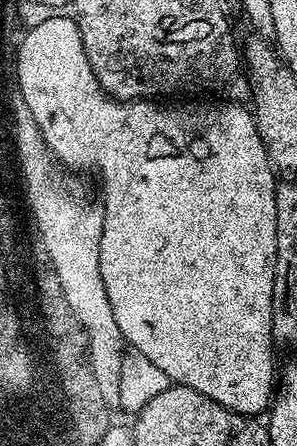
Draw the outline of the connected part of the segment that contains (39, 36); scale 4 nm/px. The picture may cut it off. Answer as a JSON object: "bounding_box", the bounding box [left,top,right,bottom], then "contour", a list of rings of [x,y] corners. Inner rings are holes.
{"bounding_box":[16,17,278,417],"contour":[[[54,17],[51,20],[44,20],[41,25],[35,25],[28,28],[25,34],[20,36],[21,45],[17,51],[16,76],[19,90],[22,91],[23,99],[27,106],[31,108],[32,116],[35,117],[35,122],[39,125],[39,132],[43,135],[43,141],[49,147],[50,153],[54,160],[62,168],[70,167],[71,170],[77,171],[97,171],[97,175],[101,178],[101,195],[105,198],[103,202],[103,210],[105,212],[105,220],[103,221],[103,237],[99,241],[99,273],[103,273],[103,289],[107,289],[107,301],[111,301],[111,313],[115,313],[115,325],[119,325],[119,333],[122,340],[132,350],[143,353],[143,357],[147,357],[155,365],[159,365],[159,369],[163,369],[163,373],[167,373],[167,377],[178,387],[190,387],[199,393],[203,393],[207,397],[211,397],[211,401],[219,401],[219,405],[223,405],[227,409],[231,409],[240,415],[248,415],[257,417],[268,412],[271,406],[271,400],[275,395],[275,367],[273,371],[273,351],[275,352],[275,344],[273,342],[273,286],[275,285],[275,249],[277,248],[277,226],[275,225],[275,197],[277,196],[278,180],[273,179],[275,176],[275,168],[269,162],[269,155],[265,152],[263,141],[257,132],[257,121],[253,117],[252,110],[248,106],[240,103],[230,103],[222,101],[222,103],[193,103],[190,107],[160,107],[160,102],[157,101],[122,101],[119,99],[110,99],[105,91],[99,85],[99,81],[95,77],[95,73],[91,69],[91,61],[87,61],[87,53],[83,49],[83,41],[79,37],[79,29],[77,28],[76,19],[68,19],[67,17]]]}

